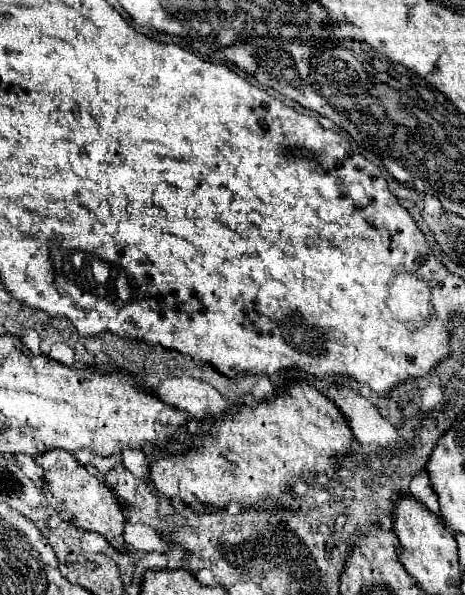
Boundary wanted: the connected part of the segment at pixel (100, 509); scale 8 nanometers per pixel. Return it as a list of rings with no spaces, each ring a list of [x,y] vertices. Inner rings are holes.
[[[47,450],[47,454],[39,454],[39,458],[35,460],[45,470],[43,480],[47,484],[47,492],[53,498],[57,498],[57,502],[61,502],[65,510],[73,514],[73,526],[101,534],[115,550],[123,552],[125,550],[125,540],[123,540],[125,516],[121,512],[121,506],[115,494],[109,488],[105,488],[105,484],[99,478],[91,476],[87,468],[83,468],[67,450]]]

